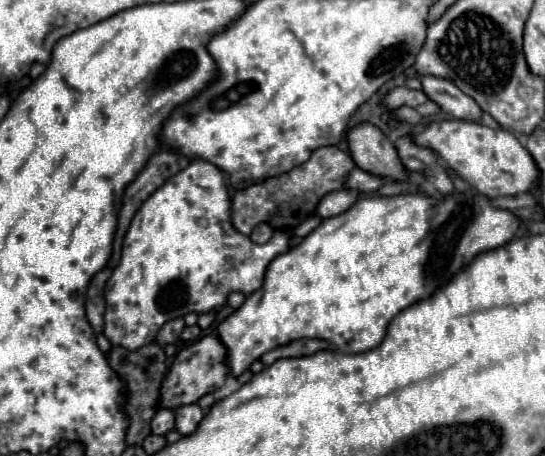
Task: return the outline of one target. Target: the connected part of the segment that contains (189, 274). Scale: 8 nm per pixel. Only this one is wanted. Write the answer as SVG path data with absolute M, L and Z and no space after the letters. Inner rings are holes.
M201 159L191 161L183 171L167 179L143 203L123 239L121 261L105 285L103 335L111 345L139 349L143 343L151 343L161 325L175 317L191 311L207 313L221 309L233 291L233 255L235 291L249 295L263 285L263 275L271 259L289 251L293 229L281 229L267 243L255 245L231 227L229 205L223 173ZM145 283L147 301L137 301L137 295L145 293Z

